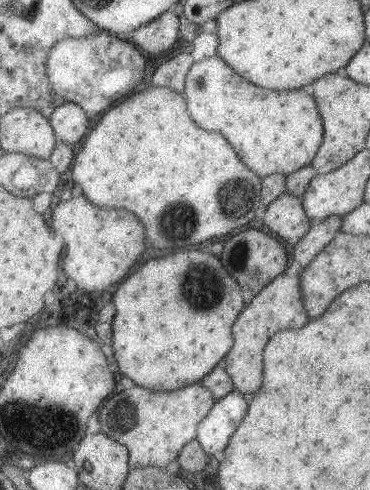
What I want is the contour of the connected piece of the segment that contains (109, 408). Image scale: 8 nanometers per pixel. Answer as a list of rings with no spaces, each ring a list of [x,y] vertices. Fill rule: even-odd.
[[[203,382],[170,392],[158,392],[135,383],[133,387],[123,389],[105,401],[105,407],[100,408],[98,413],[101,413],[103,431],[129,448],[132,468],[155,466],[165,469],[169,463],[178,461],[183,448],[190,441],[198,439],[200,423],[212,412],[216,401],[215,394]]]

